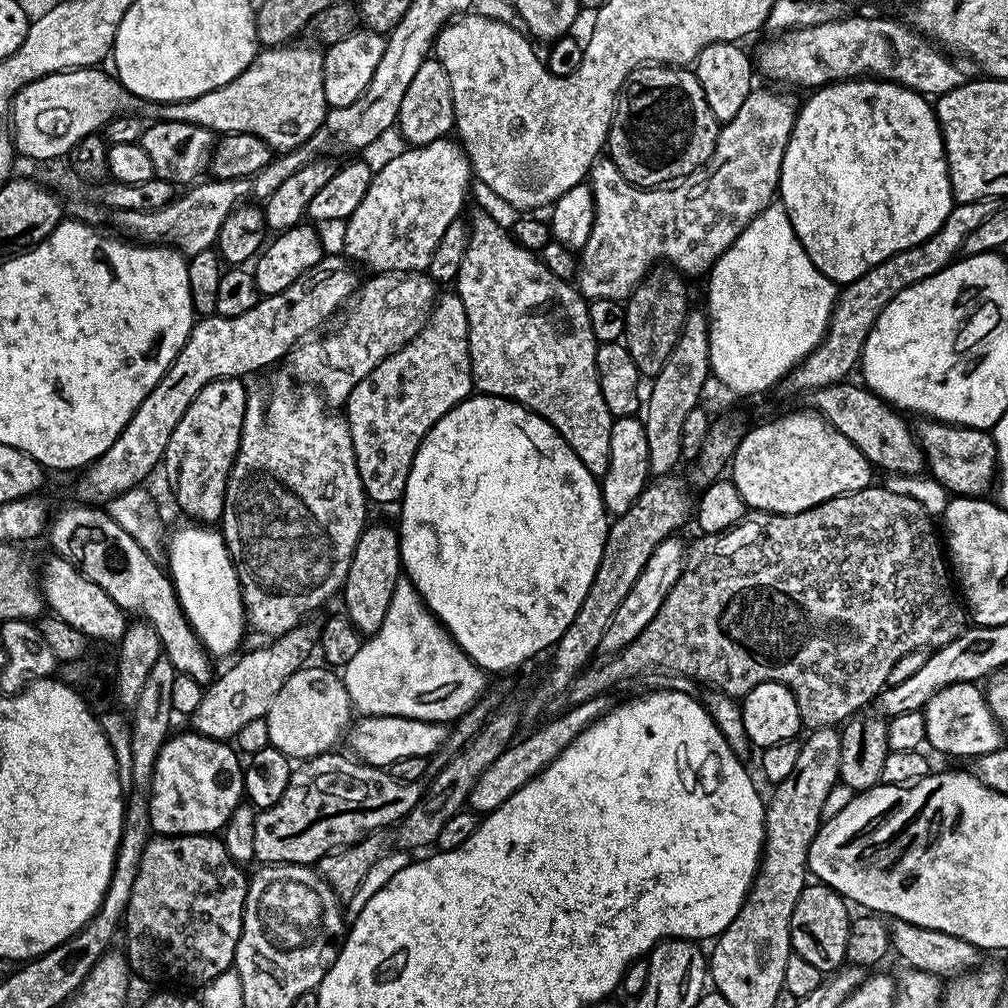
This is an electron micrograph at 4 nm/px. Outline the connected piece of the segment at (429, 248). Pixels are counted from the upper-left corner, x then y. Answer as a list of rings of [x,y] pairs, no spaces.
[[[445,138],[435,140],[429,144],[419,146],[405,147],[405,152],[400,152],[397,156],[392,156],[385,162],[381,168],[377,167],[372,174],[370,188],[366,190],[366,194],[362,197],[361,204],[358,205],[358,210],[354,210],[354,214],[350,214],[344,228],[344,249],[343,255],[349,261],[357,260],[360,264],[365,264],[366,267],[372,268],[373,273],[379,274],[382,272],[419,272],[423,273],[427,269],[430,262],[430,254],[434,254],[434,246],[438,246],[438,242],[442,238],[442,234],[446,234],[446,230],[456,221],[461,215],[460,211],[464,208],[464,199],[468,196],[468,183],[473,183],[472,165],[468,162],[468,155],[464,153],[464,149],[460,147],[455,139]]]

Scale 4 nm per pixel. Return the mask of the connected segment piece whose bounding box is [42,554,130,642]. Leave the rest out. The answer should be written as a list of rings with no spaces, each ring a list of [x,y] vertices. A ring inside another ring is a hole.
[[[55,554],[49,555],[49,557],[44,564],[44,572],[42,568],[42,595],[45,605],[60,619],[65,620],[70,626],[74,626],[74,630],[78,630],[83,636],[87,636],[93,641],[119,642],[130,623],[124,609],[119,608],[113,602],[110,594],[106,594],[106,590],[94,586],[94,582],[90,582],[90,578],[81,574],[72,561]]]

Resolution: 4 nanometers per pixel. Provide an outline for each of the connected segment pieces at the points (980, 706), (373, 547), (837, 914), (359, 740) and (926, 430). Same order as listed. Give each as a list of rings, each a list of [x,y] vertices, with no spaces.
[[[975,683],[951,684],[930,698],[922,711],[926,718],[927,743],[940,752],[953,752],[956,756],[975,758],[1002,747],[1002,725],[990,710],[987,695]]]
[[[369,523],[360,533],[354,546],[354,554],[350,562],[350,570],[344,579],[342,597],[343,611],[356,631],[365,637],[375,634],[386,618],[386,610],[390,610],[390,598],[394,595],[394,586],[402,579],[400,562],[400,538],[395,527],[388,524]]]
[[[819,882],[805,883],[798,902],[794,902],[794,914],[790,914],[790,942],[792,951],[797,956],[806,958],[813,966],[818,966],[822,973],[836,971],[845,963],[846,938],[850,934],[853,917],[848,916],[849,901],[839,892]]]
[[[360,716],[351,725],[346,744],[348,740],[352,747],[351,755],[355,759],[374,768],[387,769],[388,765],[398,762],[398,758],[435,757],[435,752],[447,745],[449,735],[449,729],[434,720],[415,720],[401,716]]]
[[[927,418],[921,419],[919,423],[920,425],[915,425],[914,431],[916,440],[924,451],[924,462],[931,479],[939,482],[948,494],[987,497],[988,491],[991,488],[993,491],[998,480],[996,444],[992,440],[991,431]]]

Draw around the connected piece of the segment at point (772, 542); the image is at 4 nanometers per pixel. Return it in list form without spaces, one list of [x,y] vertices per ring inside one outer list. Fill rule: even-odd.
[[[869,486],[848,496],[827,500],[798,514],[760,514],[755,517],[757,520],[745,519],[719,536],[701,535],[700,540],[694,541],[687,549],[682,574],[678,582],[674,582],[670,594],[666,594],[662,610],[658,610],[658,614],[650,618],[650,626],[646,626],[646,630],[642,630],[642,634],[638,634],[638,638],[634,638],[630,646],[626,646],[611,658],[604,658],[601,664],[596,662],[585,668],[573,682],[567,699],[572,704],[581,704],[595,696],[611,693],[610,690],[615,684],[620,684],[631,676],[640,676],[647,668],[661,668],[664,672],[677,672],[688,680],[709,684],[709,689],[724,692],[733,698],[743,698],[750,690],[754,690],[754,686],[762,686],[762,682],[784,684],[791,688],[798,702],[800,723],[808,730],[843,725],[849,718],[867,709],[864,707],[867,704],[869,707],[884,691],[890,678],[890,670],[894,670],[894,662],[898,662],[898,658],[919,648],[935,650],[954,642],[954,638],[958,638],[966,627],[966,608],[954,587],[949,565],[942,555],[942,540],[938,535],[937,525],[936,528],[932,525],[935,524],[933,517],[929,516],[926,510],[922,510],[922,506],[914,502],[914,498],[906,498],[906,494],[894,494],[887,486],[876,487]]]

